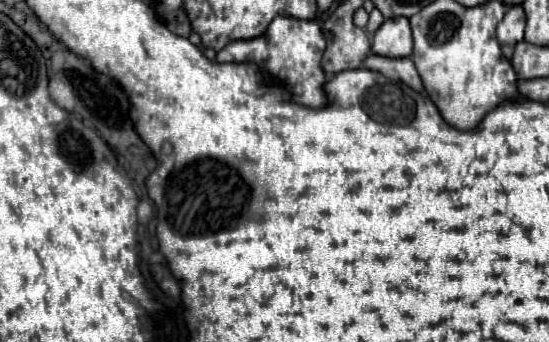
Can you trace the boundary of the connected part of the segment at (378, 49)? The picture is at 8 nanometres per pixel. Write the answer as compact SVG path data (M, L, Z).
M385 19L373 37L371 51L385 57L409 57L413 49L409 19Z

